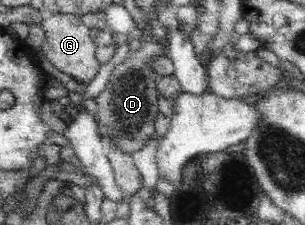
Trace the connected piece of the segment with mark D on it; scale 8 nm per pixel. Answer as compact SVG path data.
M133 32L135 46L127 59L116 65L110 75L106 88L97 96L96 112L97 127L103 141L124 152L138 152L144 146L144 140L155 134L154 120L158 109L158 76L150 67L150 60L162 53L160 45L154 41L139 40L139 34Z

